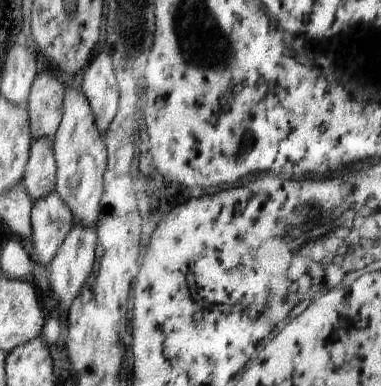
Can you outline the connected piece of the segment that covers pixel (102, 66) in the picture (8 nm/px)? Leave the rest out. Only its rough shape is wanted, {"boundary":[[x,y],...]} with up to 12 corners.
{"boundary":[[110,53],[84,67],[81,90],[103,135],[115,118],[119,87]]}

